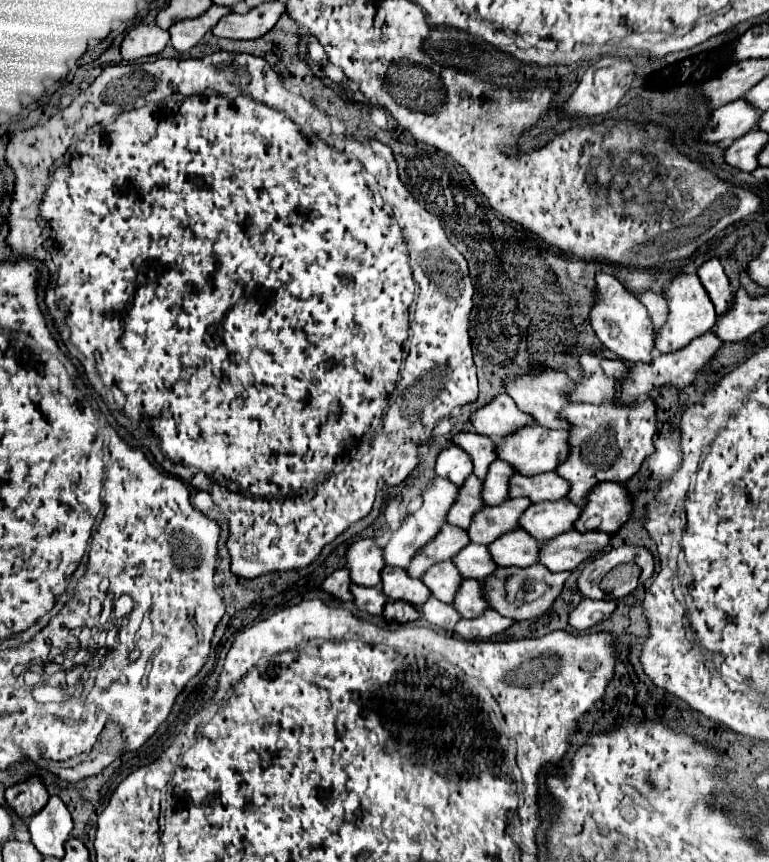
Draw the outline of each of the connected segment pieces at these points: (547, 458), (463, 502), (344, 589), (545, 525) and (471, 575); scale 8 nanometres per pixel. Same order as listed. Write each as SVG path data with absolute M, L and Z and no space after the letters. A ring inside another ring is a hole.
M536 423L524 425L514 433L508 433L500 439L496 445L496 457L510 467L514 467L516 473L520 475L538 475L546 471L554 471L558 463L566 457L566 431L552 431L546 427L540 427Z
M470 475L458 489L458 497L448 509L446 523L466 529L466 523L470 523L470 515L474 515L474 511L478 511L478 507L484 505L480 493L482 493L482 481L476 475Z
M338 569L334 571L332 575L328 575L322 583L320 583L320 589L328 595L332 595L332 599L344 603L344 601L350 601L350 577L346 575L346 569Z
M566 501L534 503L518 519L518 527L524 529L536 541L552 539L570 529L570 523L578 519L578 505Z
M466 545L462 551L458 551L458 555L454 555L452 563L456 565L458 573L466 579L486 579L488 575L492 575L492 571L496 571L494 561L490 559L488 547L482 545Z

